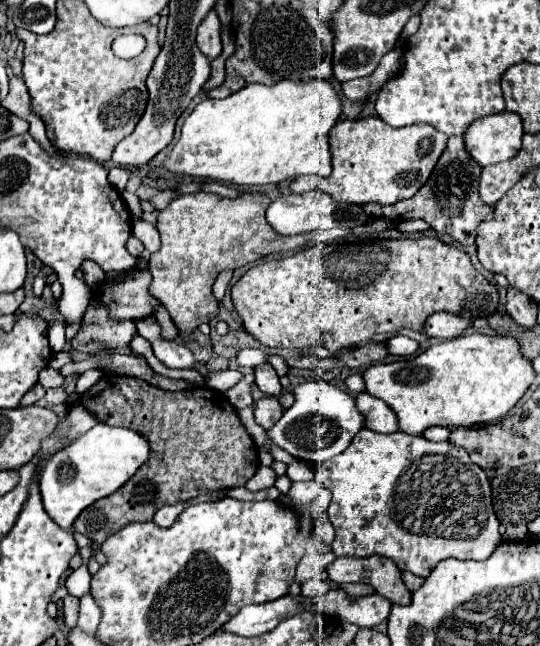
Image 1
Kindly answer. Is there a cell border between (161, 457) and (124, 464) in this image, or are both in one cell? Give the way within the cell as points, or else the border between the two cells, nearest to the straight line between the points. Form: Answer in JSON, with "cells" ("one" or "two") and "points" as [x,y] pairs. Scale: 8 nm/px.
{"cells":"two","points":[[116,491],[122,488],[150,457],[150,443],[147,438],[140,434]]}

